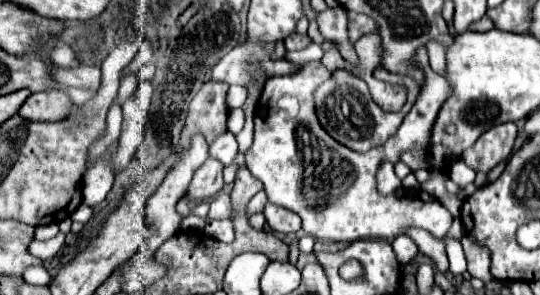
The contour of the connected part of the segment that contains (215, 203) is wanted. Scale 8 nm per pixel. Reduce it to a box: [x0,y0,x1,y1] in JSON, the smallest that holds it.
[202,192,230,224]

